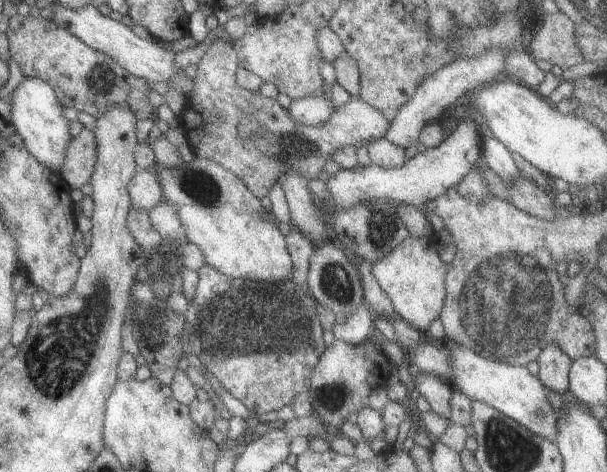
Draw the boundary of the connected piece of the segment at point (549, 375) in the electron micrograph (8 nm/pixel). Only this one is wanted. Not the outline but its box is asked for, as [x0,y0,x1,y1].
[535,342,571,394]

